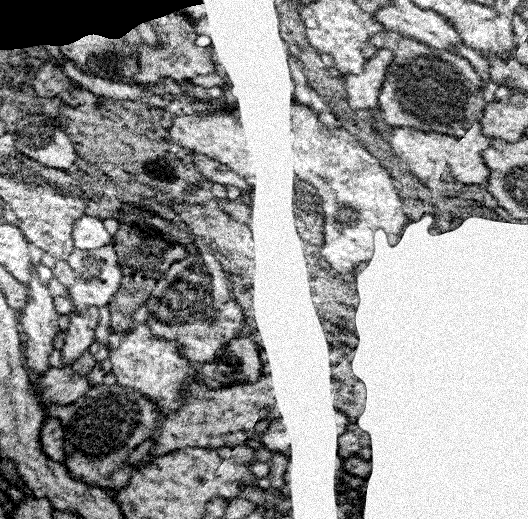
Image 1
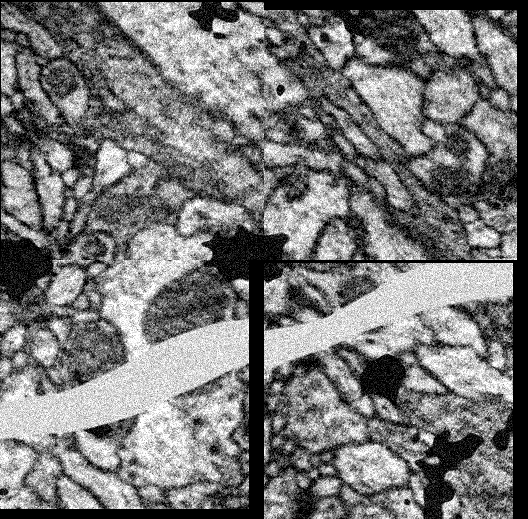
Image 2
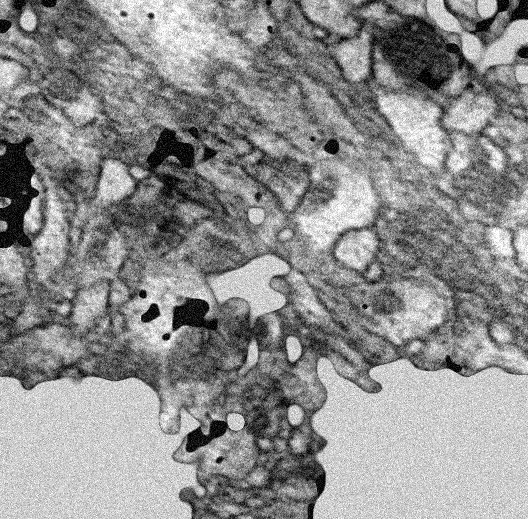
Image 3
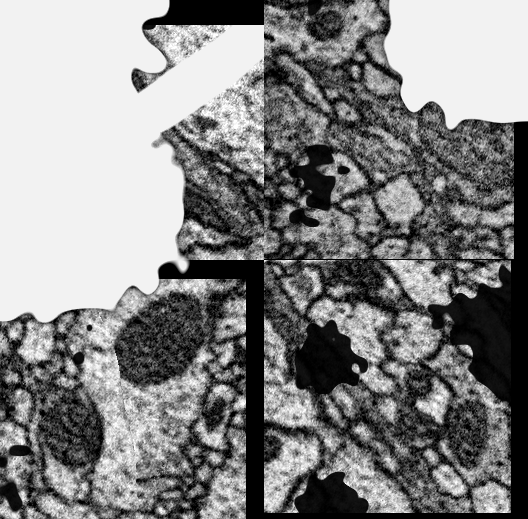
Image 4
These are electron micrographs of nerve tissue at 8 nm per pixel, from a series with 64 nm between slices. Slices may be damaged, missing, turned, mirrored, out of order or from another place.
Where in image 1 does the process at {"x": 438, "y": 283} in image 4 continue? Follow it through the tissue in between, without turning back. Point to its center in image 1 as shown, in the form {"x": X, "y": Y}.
{"x": 425, "y": 26}

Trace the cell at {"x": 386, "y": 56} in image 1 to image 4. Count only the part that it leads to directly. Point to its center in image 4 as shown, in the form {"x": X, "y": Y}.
{"x": 306, "y": 286}

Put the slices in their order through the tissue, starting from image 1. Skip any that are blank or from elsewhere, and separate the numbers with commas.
1, 3, 2, 4

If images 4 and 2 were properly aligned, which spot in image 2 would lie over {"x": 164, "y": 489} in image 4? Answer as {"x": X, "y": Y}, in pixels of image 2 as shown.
{"x": 207, "y": 498}

